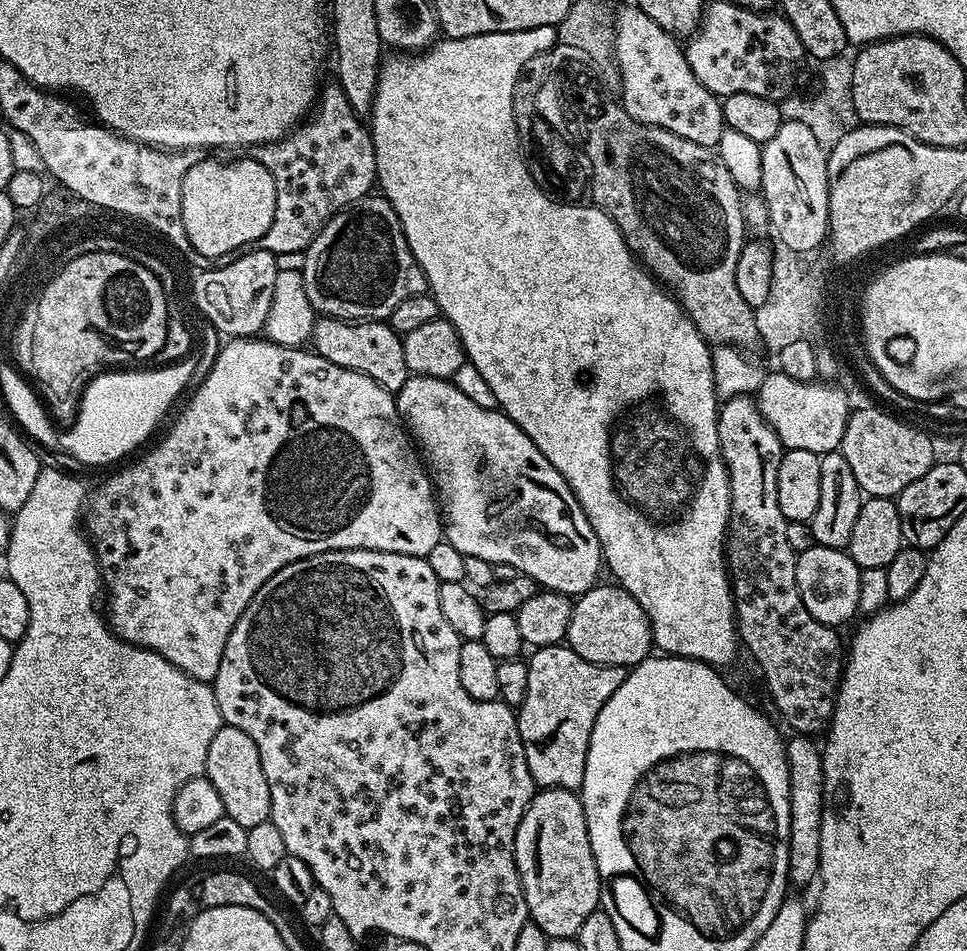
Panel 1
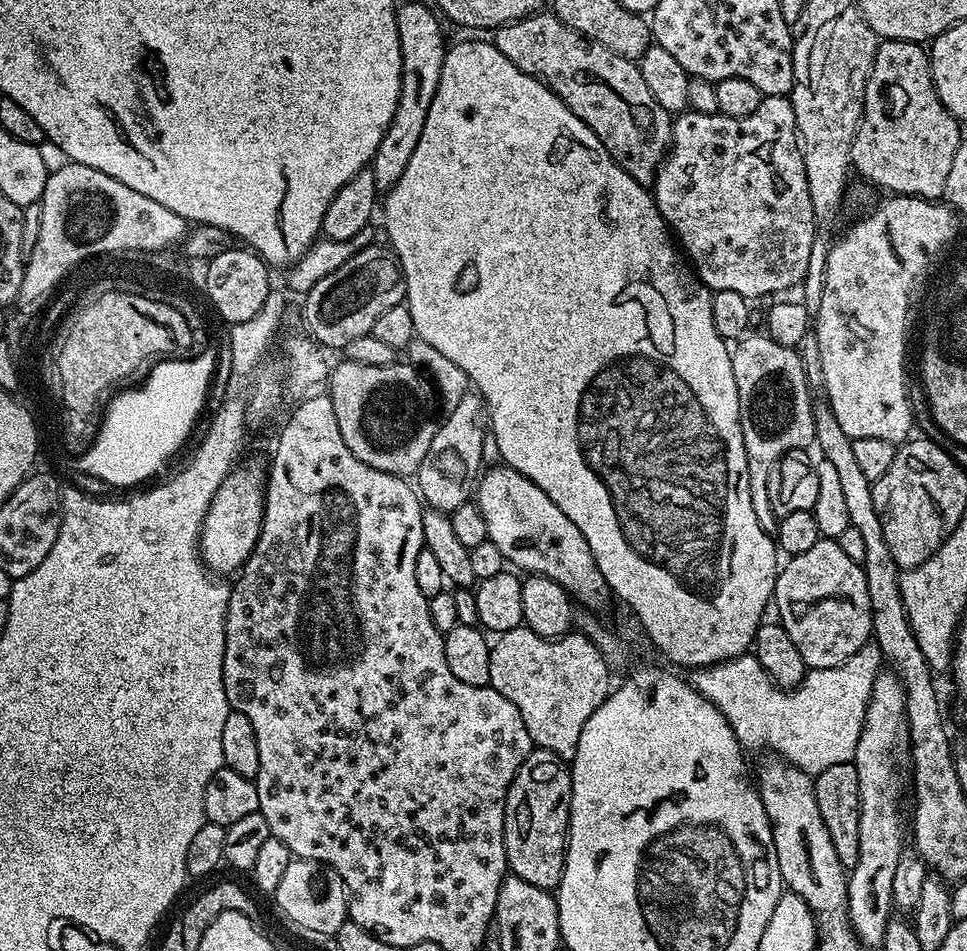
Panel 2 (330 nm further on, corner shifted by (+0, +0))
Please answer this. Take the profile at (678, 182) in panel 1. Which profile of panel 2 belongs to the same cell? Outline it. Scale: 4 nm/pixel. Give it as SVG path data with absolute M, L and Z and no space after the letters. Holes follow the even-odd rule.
M541 10L534 16L527 16L516 20L513 24L504 24L495 29L494 43L518 70L530 74L536 80L541 80L545 86L553 92L606 146L610 158L630 174L639 184L648 186L656 179L656 171L664 163L664 157L668 155L668 149L672 147L672 121L673 117L658 102L654 102L654 94L646 86L642 79L640 65L635 60L627 60L614 50L606 50L598 42L570 30L558 17L552 15L551 11Z

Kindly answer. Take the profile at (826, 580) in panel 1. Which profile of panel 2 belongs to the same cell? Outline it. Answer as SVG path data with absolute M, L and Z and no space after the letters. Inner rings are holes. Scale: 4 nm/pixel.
M821 538L810 546L810 550L791 557L788 565L779 569L774 593L774 609L778 623L790 634L798 654L802 654L809 669L838 666L850 658L863 644L869 643L872 636L870 596L867 593L866 574L863 567L852 561L842 550L839 539Z

